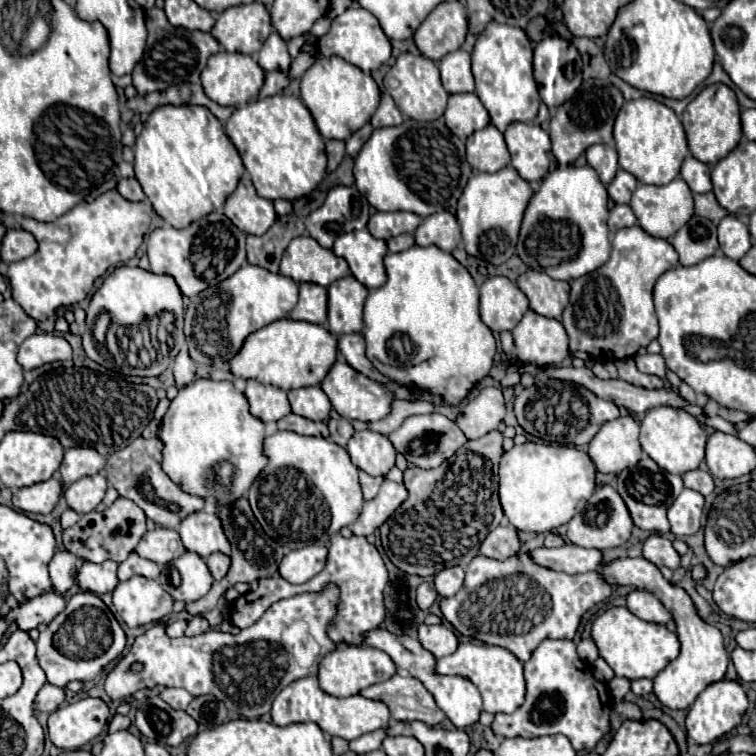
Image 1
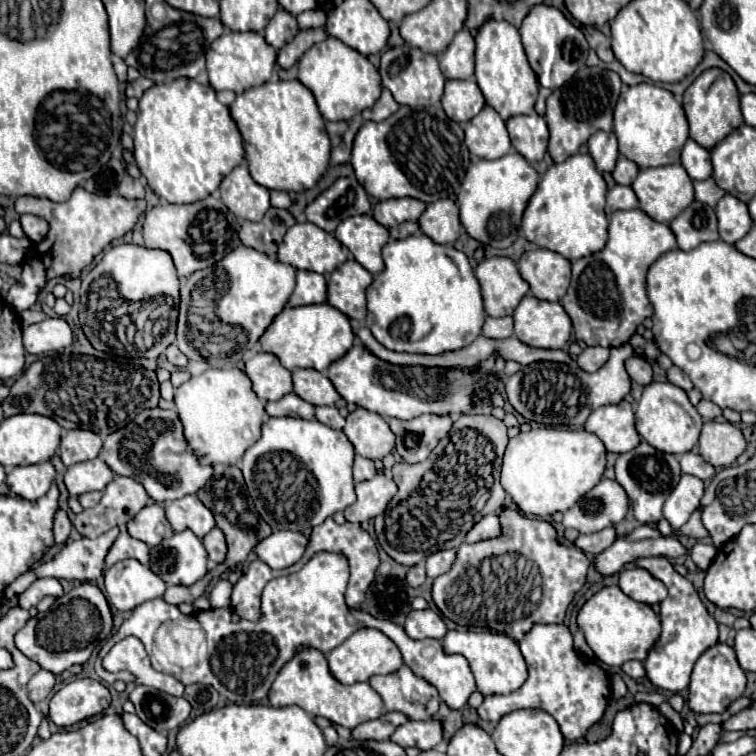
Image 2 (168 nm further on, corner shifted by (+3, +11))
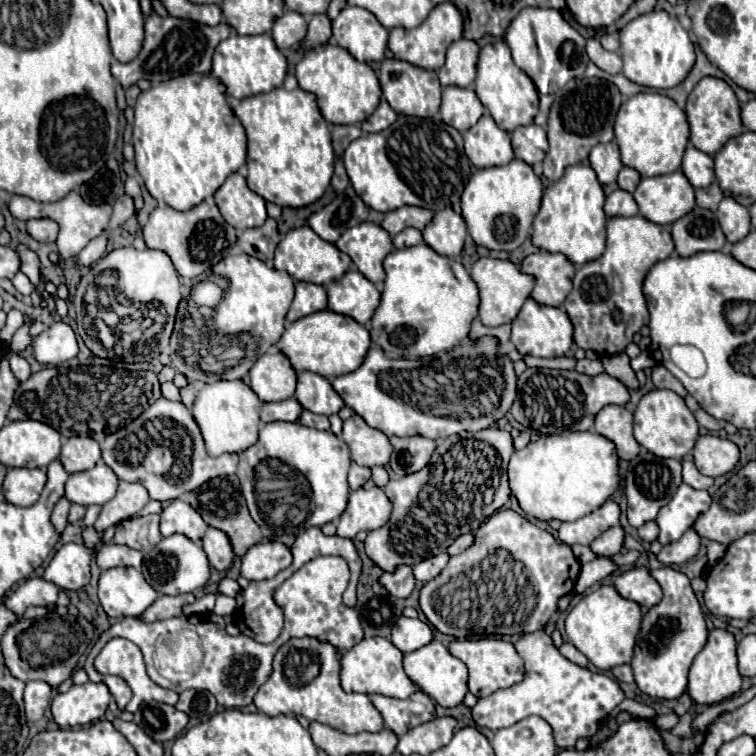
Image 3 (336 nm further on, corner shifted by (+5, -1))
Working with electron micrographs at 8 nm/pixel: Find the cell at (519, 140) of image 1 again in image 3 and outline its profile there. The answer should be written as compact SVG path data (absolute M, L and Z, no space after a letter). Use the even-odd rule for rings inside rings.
M536 124L520 126L510 136L512 136L512 148L516 158L524 160L526 164L536 164L544 160L548 152L548 140L542 126Z

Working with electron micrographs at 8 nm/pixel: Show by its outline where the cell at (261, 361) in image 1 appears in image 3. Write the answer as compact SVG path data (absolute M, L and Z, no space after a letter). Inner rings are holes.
M320 310L292 322L282 334L278 346L290 358L296 370L310 370L326 378L336 378L354 372L362 364L370 348L370 332L350 316L336 314L332 310Z

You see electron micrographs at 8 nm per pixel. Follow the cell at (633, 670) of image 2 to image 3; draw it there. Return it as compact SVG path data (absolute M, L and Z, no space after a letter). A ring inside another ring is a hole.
M620 664L620 666L614 666L612 668L612 674L618 682L634 682L634 676L632 676L632 668L628 664Z

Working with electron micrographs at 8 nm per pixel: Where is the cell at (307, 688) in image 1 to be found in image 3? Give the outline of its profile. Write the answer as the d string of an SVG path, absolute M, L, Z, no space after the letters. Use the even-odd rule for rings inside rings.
M290 638L278 648L272 660L270 678L258 688L254 706L268 714L300 714L308 720L328 724L346 734L380 732L384 728L382 714L374 708L368 694L344 692L340 686L340 656L330 642L318 638Z

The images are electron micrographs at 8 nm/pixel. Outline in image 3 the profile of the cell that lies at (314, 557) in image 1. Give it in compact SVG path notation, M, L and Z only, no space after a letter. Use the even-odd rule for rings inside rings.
M280 542L254 544L244 556L240 574L246 580L268 580L290 566L290 550Z

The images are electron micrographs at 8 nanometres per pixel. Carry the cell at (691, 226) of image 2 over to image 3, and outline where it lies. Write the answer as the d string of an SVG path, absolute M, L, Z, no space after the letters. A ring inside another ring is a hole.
M694 208L670 226L670 234L680 256L692 256L704 250L722 250L728 242L714 212Z

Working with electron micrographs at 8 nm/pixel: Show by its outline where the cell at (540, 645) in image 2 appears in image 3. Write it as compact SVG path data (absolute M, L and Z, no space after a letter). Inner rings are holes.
M544 630L522 634L514 646L524 660L524 678L510 688L502 688L486 698L478 698L476 706L472 708L472 716L478 726L498 730L536 714L550 724L556 746L566 750L574 748L578 738L592 738L608 714L624 700L624 692L614 678L594 674L588 668L564 658Z

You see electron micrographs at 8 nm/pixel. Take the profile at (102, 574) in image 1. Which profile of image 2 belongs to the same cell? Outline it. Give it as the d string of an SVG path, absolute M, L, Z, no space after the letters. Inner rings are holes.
M118 528L108 530L104 536L98 536L96 540L80 538L70 544L66 544L60 554L40 564L38 568L32 568L23 579L26 584L33 583L38 578L54 577L66 578L66 580L78 580L78 582L94 582L104 572L104 558L114 544L118 536Z

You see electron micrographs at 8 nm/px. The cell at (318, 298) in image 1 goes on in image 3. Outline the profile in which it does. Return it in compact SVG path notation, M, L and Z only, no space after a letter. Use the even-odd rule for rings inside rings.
M296 280L294 284L296 284L296 296L294 296L294 302L286 316L290 322L304 318L312 312L326 310L326 288L324 286L300 282L300 280Z

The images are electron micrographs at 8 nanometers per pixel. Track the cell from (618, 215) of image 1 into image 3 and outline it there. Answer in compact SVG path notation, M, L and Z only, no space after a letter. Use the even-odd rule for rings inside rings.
M614 190L604 204L604 212L608 218L614 216L636 216L638 214L638 204L634 200L634 196L626 190Z

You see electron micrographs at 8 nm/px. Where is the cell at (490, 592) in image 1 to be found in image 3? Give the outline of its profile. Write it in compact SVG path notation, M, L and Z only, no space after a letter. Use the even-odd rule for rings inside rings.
M514 510L494 512L474 534L474 542L458 556L450 556L446 568L420 588L420 608L428 622L442 634L454 638L492 638L528 634L540 630L554 614L564 594L574 590L580 562L568 544L558 542L550 532L538 528Z

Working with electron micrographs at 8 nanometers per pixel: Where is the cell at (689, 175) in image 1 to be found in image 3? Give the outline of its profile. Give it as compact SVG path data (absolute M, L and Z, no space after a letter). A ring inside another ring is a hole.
M688 144L682 160L682 172L686 174L694 188L706 188L714 182L714 160L712 156Z

